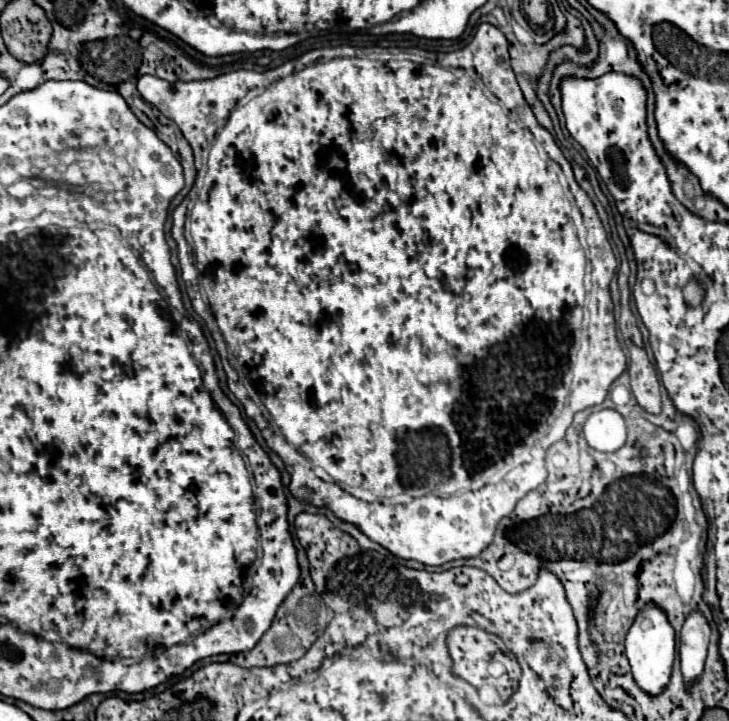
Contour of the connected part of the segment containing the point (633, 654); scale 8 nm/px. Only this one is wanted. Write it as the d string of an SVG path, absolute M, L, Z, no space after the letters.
M646 605L636 615L636 621L626 635L626 655L628 655L628 661L630 661L630 667L632 667L634 681L638 683L638 687L644 693L656 697L668 687L672 663L674 663L674 655L676 655L674 629L670 627L666 615L656 605Z

